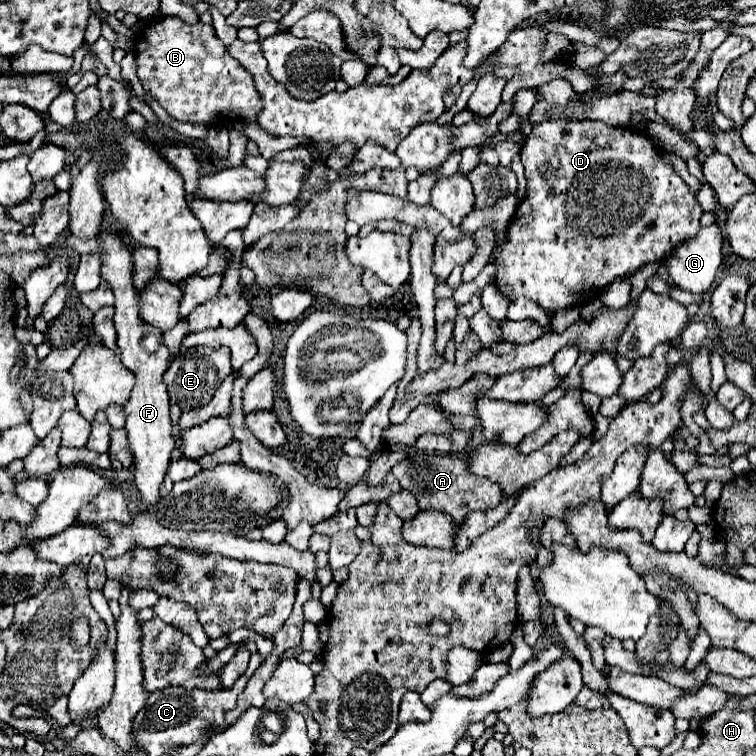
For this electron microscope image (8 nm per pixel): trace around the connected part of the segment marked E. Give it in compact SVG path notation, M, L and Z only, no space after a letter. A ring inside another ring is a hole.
M192 347L192 351L186 351L184 355L178 355L170 367L164 373L164 383L168 387L168 395L172 403L178 403L182 411L196 409L200 405L206 405L220 383L232 373L230 367L230 351L228 347L220 349L208 349L208 347Z

